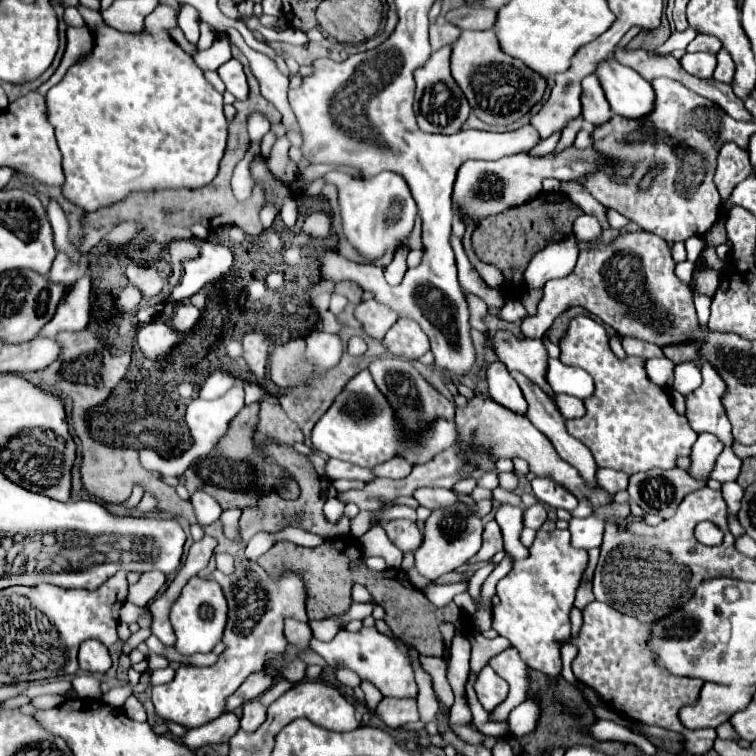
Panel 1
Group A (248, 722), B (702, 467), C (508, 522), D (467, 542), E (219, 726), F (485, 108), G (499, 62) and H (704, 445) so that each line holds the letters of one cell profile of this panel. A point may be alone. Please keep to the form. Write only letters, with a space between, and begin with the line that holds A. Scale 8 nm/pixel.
A
B H
C
D
E
F G

